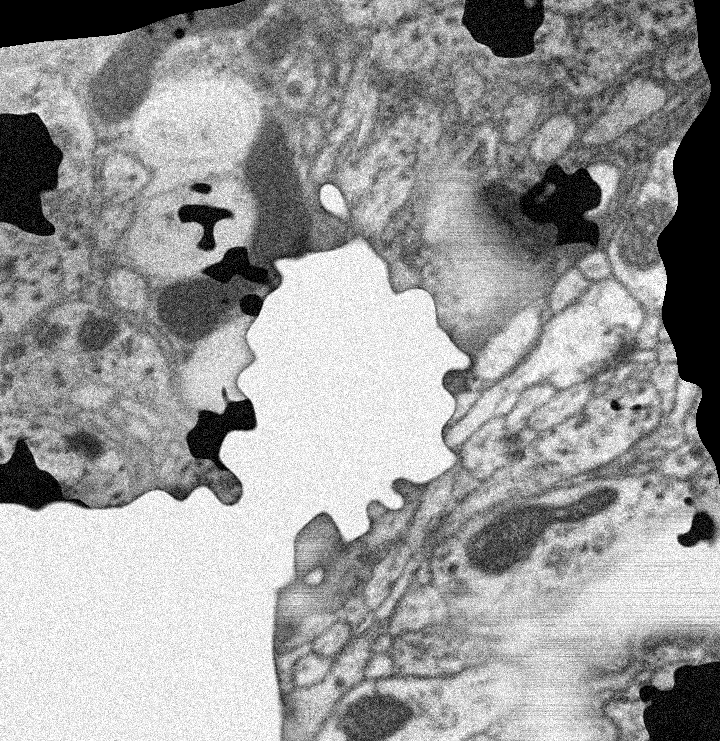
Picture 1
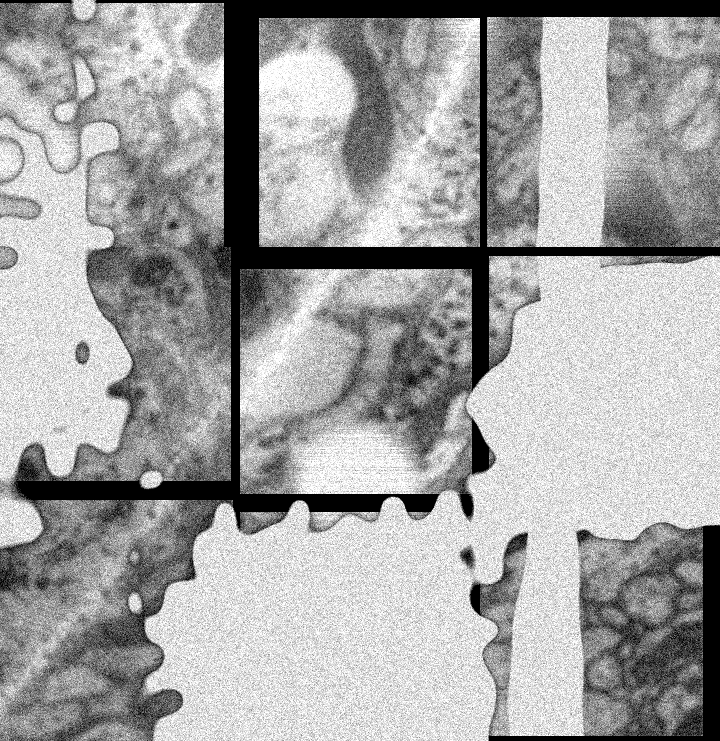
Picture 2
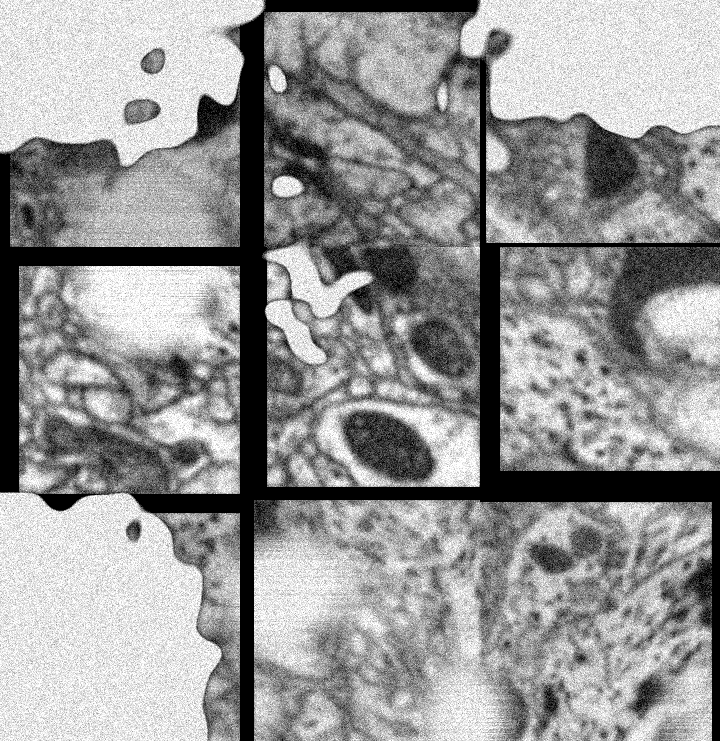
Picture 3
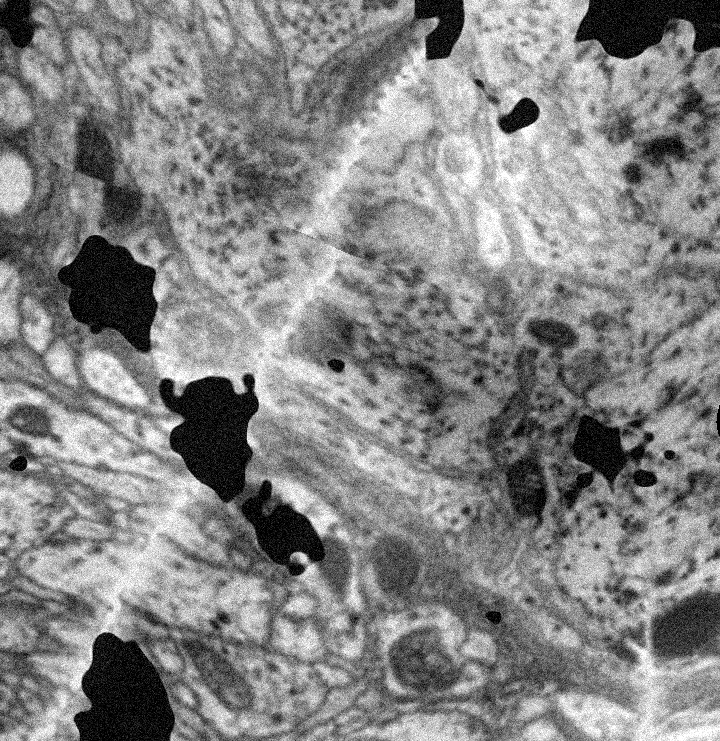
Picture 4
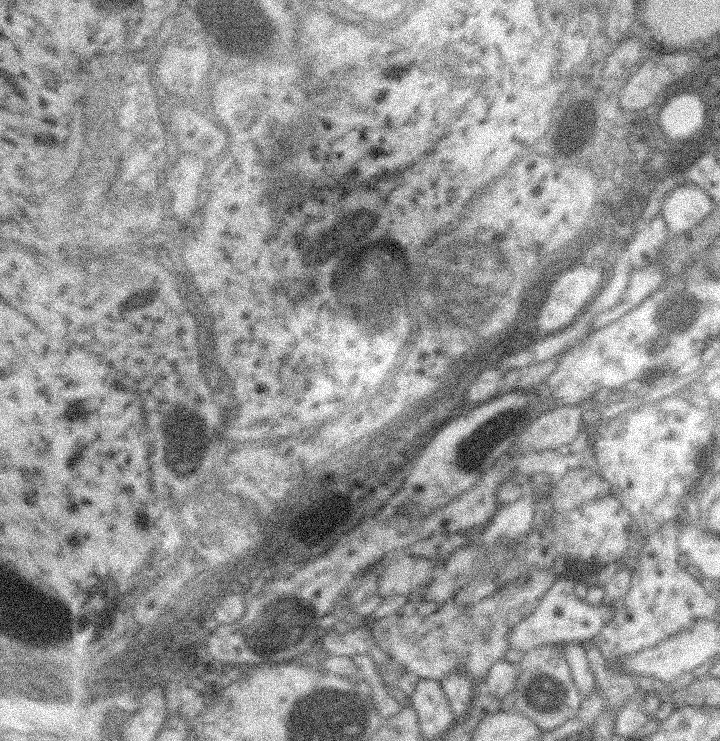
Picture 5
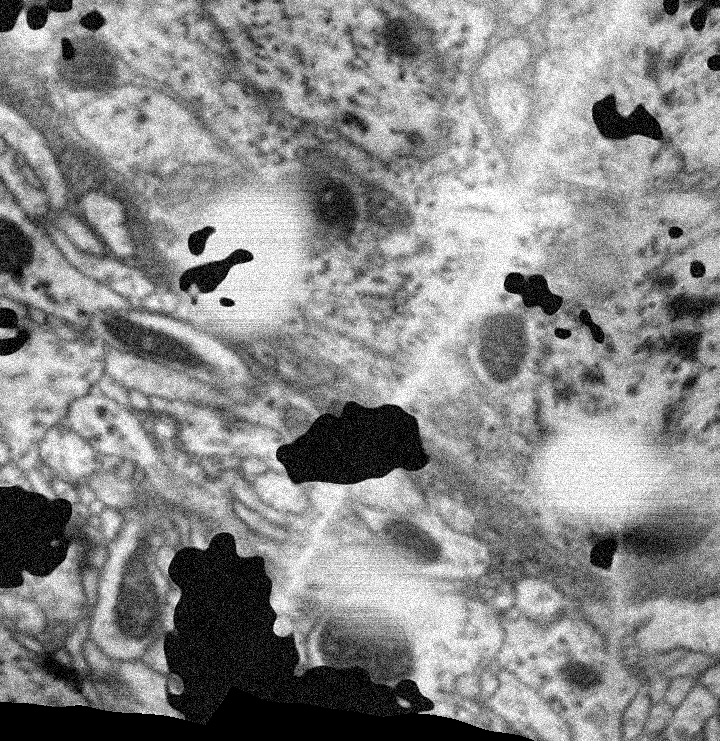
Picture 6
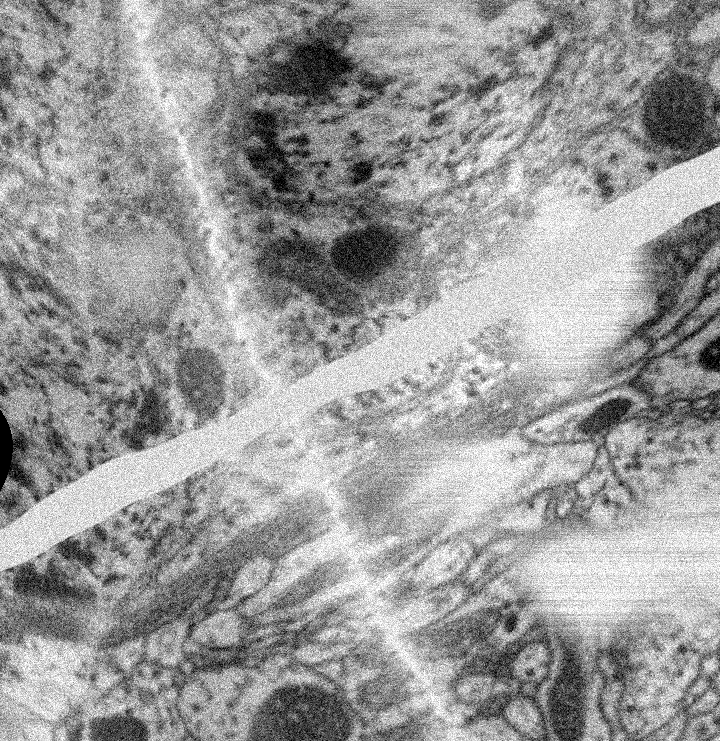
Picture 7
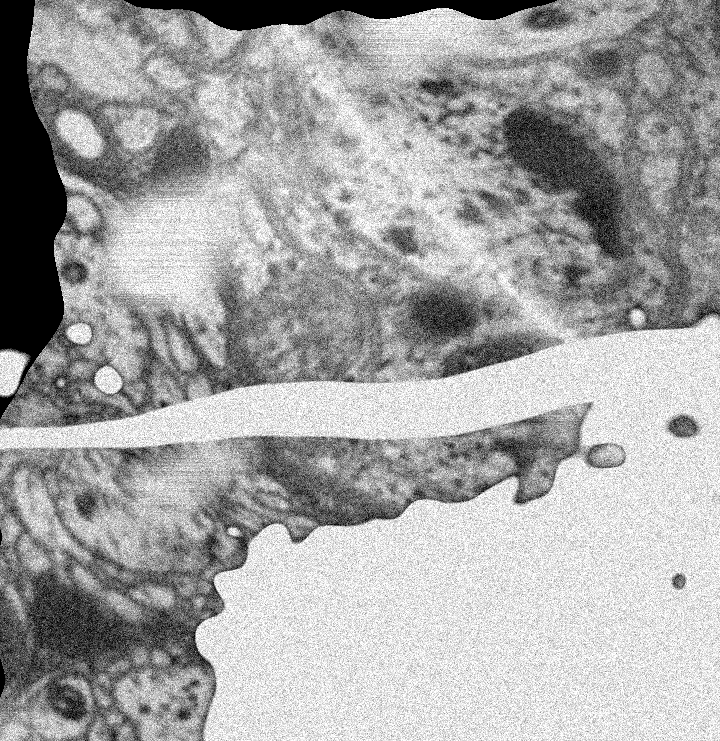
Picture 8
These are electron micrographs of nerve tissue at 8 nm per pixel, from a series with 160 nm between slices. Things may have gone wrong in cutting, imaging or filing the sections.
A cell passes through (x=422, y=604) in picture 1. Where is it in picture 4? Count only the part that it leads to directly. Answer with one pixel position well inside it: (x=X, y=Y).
(x=298, y=639)

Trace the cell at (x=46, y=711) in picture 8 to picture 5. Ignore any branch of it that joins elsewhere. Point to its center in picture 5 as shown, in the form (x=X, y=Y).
(x=666, y=663)

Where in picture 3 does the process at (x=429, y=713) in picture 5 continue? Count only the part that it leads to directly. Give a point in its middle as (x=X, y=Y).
(x=335, y=477)

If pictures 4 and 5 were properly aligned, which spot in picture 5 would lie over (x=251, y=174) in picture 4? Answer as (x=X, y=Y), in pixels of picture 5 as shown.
(x=412, y=133)

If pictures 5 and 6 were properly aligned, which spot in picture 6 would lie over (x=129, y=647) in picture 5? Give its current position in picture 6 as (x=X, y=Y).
(x=562, y=566)

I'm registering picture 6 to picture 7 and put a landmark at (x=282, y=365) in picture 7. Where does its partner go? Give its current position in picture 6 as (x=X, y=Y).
(x=419, y=318)

